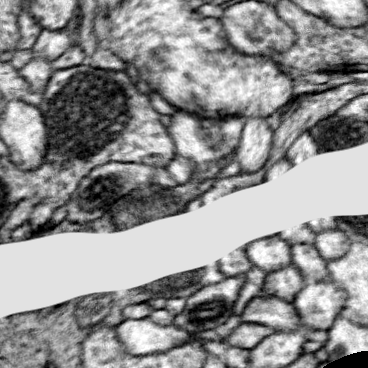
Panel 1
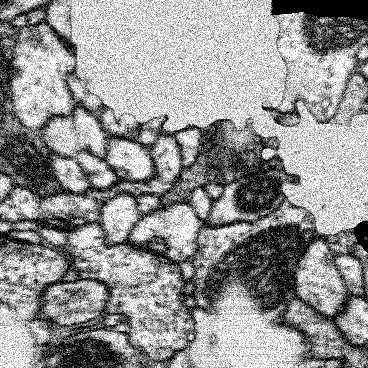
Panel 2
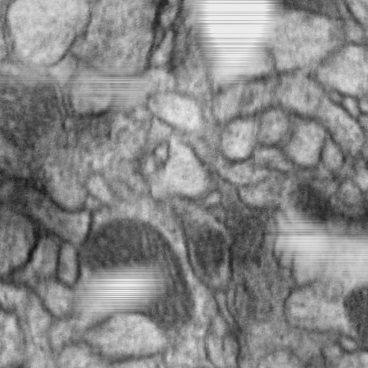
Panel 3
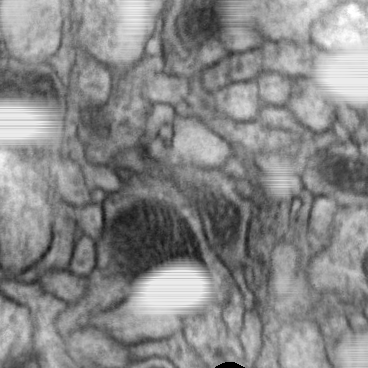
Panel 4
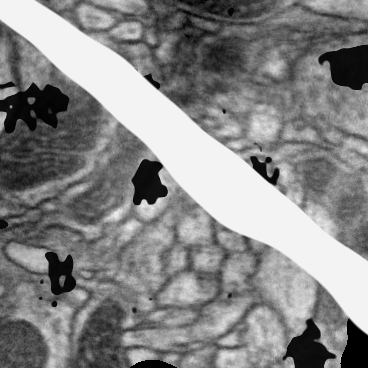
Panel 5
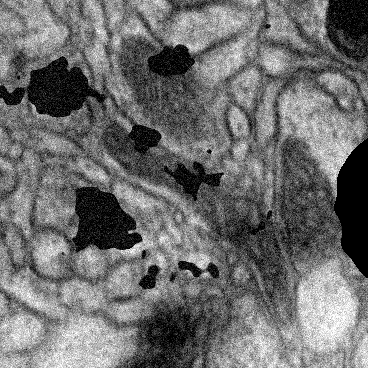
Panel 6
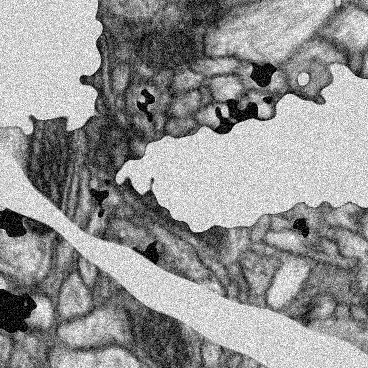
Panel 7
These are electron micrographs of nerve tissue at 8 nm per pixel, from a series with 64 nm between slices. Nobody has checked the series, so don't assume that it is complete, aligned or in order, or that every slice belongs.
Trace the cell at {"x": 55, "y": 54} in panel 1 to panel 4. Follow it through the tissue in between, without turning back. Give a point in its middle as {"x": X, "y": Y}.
{"x": 57, "y": 259}

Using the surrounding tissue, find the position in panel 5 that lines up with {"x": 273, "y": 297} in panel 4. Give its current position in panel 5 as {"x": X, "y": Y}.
{"x": 5, "y": 244}

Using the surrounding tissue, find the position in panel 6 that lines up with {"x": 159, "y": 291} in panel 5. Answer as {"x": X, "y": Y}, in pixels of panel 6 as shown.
{"x": 39, "y": 225}

